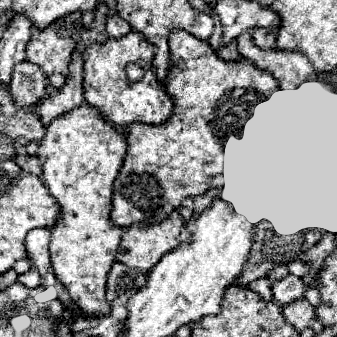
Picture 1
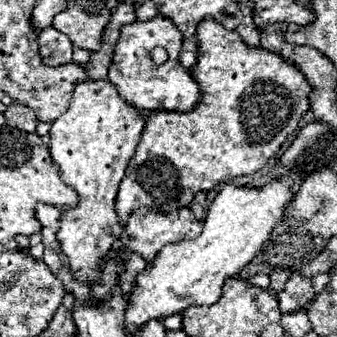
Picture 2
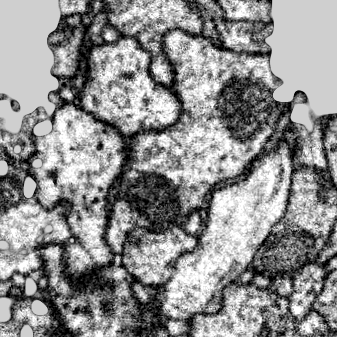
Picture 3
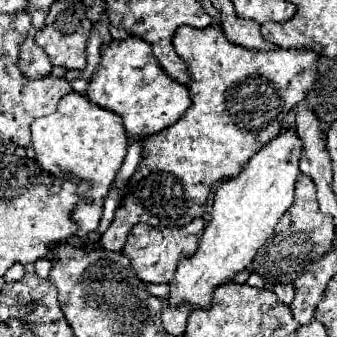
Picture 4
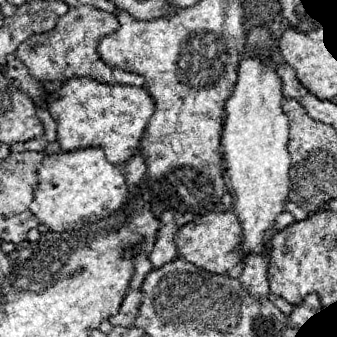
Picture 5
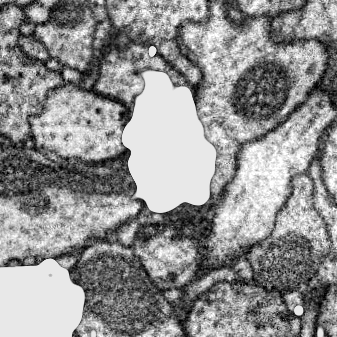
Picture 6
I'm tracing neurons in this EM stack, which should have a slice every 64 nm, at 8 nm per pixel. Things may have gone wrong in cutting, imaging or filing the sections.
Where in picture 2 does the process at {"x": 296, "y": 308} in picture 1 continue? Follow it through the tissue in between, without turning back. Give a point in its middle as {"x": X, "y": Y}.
{"x": 297, "y": 325}

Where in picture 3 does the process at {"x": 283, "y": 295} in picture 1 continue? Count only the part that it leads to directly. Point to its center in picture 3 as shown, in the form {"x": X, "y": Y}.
{"x": 308, "y": 282}

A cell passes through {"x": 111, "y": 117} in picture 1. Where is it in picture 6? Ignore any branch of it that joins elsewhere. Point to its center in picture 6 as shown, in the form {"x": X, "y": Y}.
{"x": 132, "y": 74}

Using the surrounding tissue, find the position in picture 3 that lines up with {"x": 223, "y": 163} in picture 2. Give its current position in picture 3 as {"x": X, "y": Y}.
{"x": 209, "y": 172}

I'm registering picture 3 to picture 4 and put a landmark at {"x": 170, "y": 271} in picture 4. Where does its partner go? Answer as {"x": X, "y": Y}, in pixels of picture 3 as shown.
{"x": 172, "y": 274}

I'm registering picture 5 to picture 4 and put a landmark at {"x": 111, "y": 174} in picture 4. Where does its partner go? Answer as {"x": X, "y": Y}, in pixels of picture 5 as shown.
{"x": 124, "y": 205}

